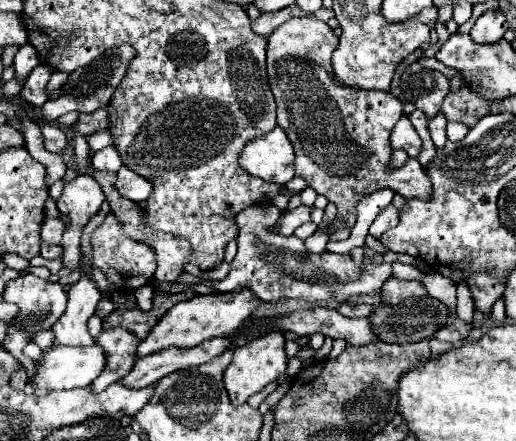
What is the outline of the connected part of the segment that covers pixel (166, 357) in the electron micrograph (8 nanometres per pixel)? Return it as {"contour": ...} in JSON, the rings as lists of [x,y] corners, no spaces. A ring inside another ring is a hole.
{"contour":[[[216,337],[212,341],[194,345],[192,349],[176,349],[176,347],[160,349],[160,353],[140,357],[132,367],[132,371],[126,377],[122,377],[122,381],[124,385],[128,385],[128,389],[144,389],[172,371],[206,363],[212,357],[224,353],[228,347],[230,347],[228,337]]]}

